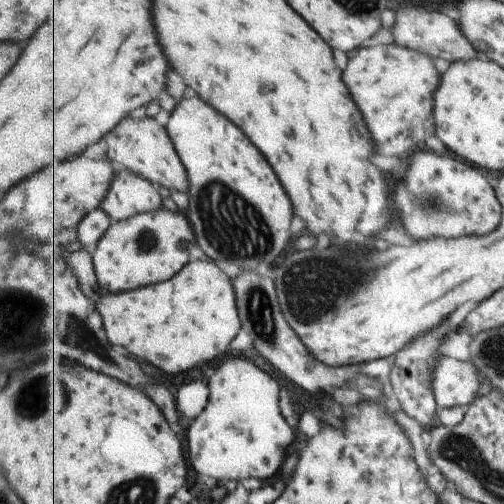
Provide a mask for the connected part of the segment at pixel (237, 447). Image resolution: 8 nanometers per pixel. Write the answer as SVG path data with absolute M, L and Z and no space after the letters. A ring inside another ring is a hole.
M231 358L225 362L213 376L209 383L209 405L187 430L187 444L191 464L207 476L215 476L219 483L227 480L240 481L246 478L271 478L275 476L281 466L285 464L287 448L295 442L295 430L289 426L281 412L281 386L275 378L271 378L265 370L255 366L245 358Z

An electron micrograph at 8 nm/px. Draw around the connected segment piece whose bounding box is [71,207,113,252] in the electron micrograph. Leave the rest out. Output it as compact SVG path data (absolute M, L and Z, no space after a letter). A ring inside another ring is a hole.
M101 207L92 211L72 235L72 246L77 246L87 252L92 251L107 234L112 224L109 214L105 214Z

